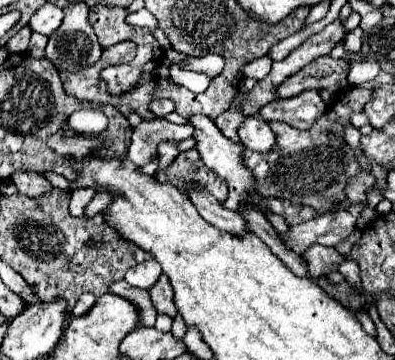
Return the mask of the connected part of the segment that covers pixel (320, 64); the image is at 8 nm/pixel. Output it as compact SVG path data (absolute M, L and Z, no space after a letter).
M321 57L305 65L305 69L301 69L299 73L287 77L279 85L277 97L279 99L293 97L307 89L341 89L343 85L347 85L347 75L349 75L349 61Z

